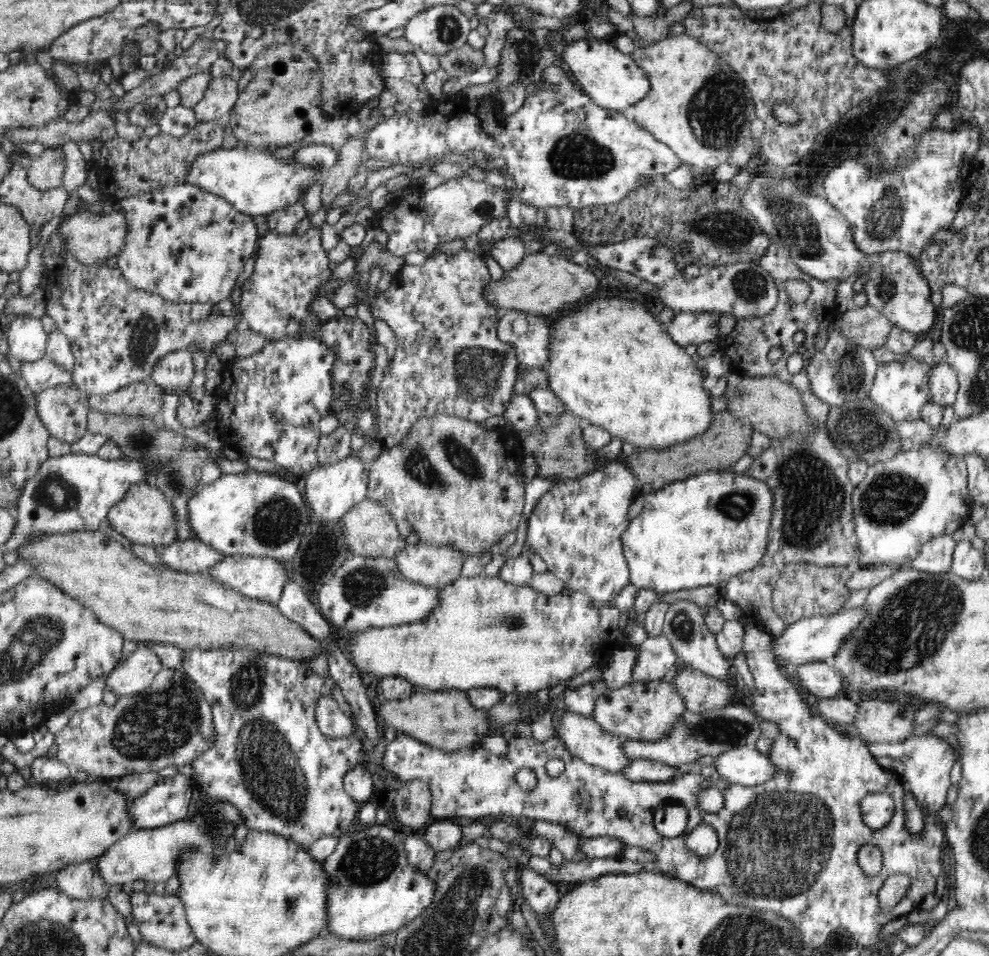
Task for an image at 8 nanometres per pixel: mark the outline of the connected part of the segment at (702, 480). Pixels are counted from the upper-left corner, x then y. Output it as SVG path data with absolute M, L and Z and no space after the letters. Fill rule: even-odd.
M727 471L698 473L686 480L668 483L644 495L643 509L622 534L622 552L630 582L642 590L651 588L658 595L688 588L716 585L732 576L752 570L764 556L772 512L772 491L765 482L748 475Z

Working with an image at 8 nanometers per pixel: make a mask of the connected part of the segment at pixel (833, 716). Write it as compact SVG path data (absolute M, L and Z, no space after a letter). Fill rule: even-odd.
M850 695L813 698L810 704L813 704L816 714L837 727L840 724L850 724L856 712L856 699Z

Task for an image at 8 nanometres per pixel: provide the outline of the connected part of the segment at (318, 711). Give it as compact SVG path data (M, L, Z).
M331 693L322 694L316 700L315 717L321 731L332 738L348 736L357 728L352 716L339 707Z

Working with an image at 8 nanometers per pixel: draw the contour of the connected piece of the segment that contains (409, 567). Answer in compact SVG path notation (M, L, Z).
M419 542L405 546L393 560L404 579L440 589L460 577L464 558L458 549Z

